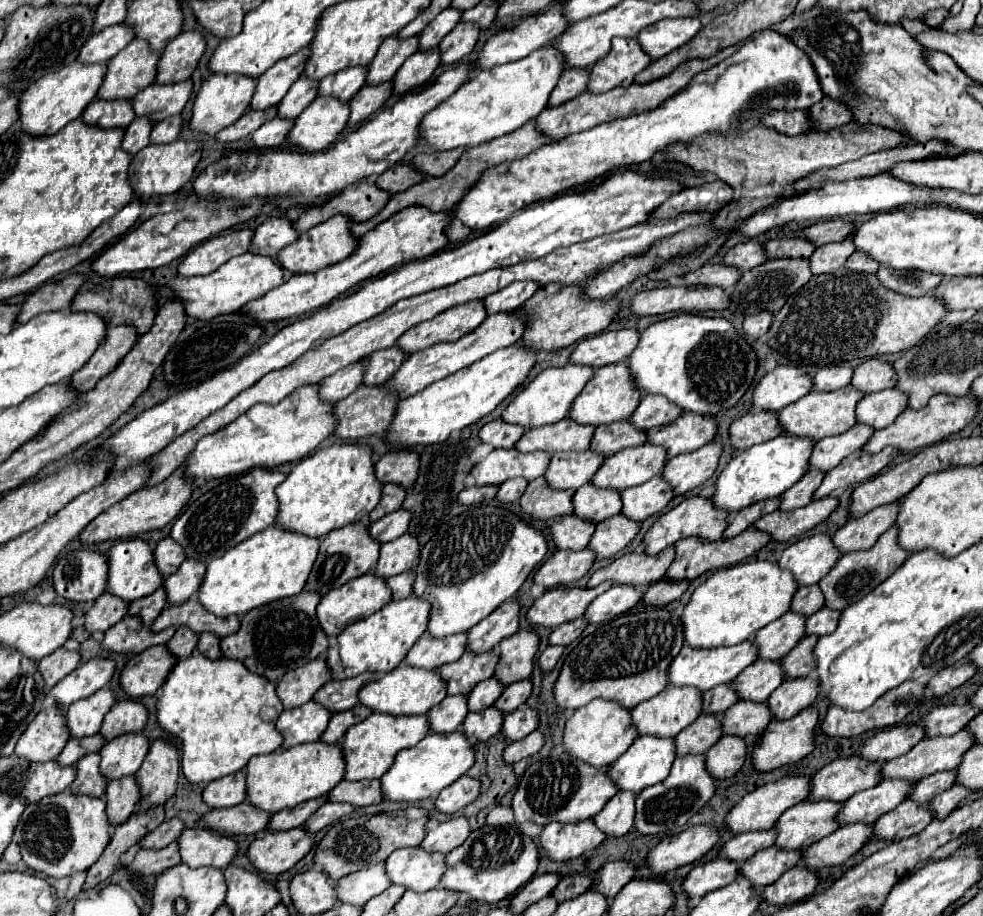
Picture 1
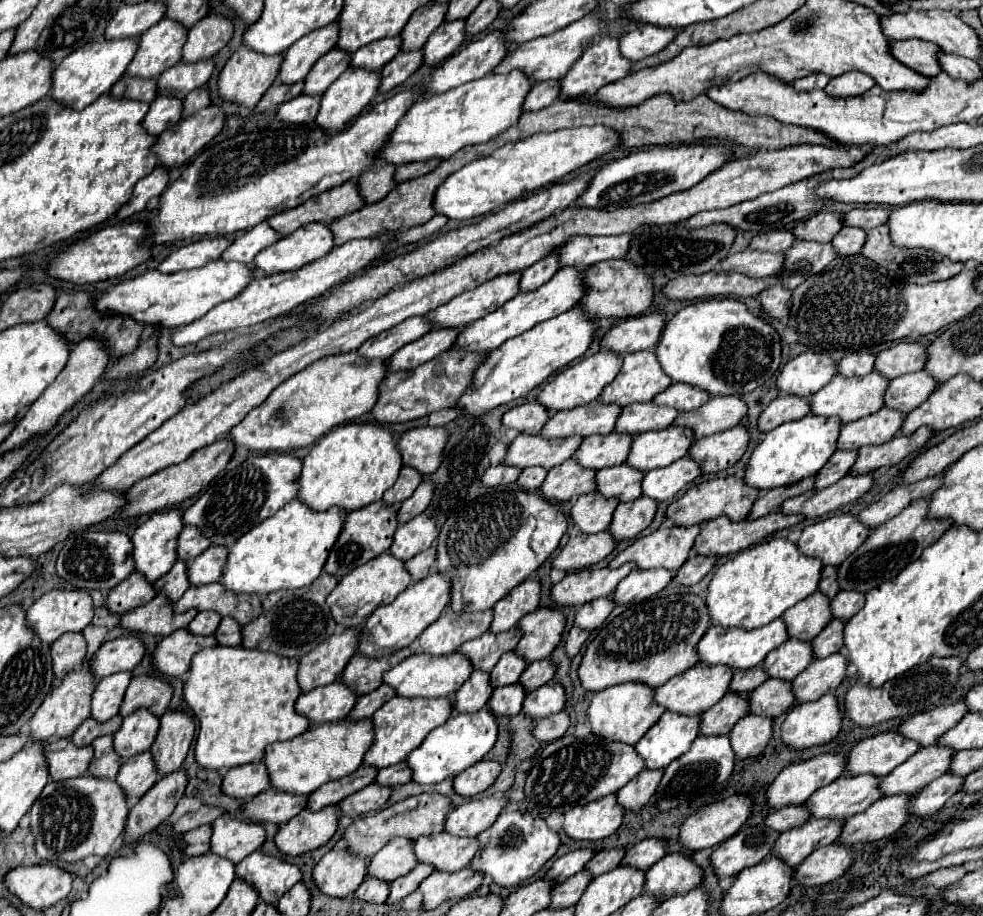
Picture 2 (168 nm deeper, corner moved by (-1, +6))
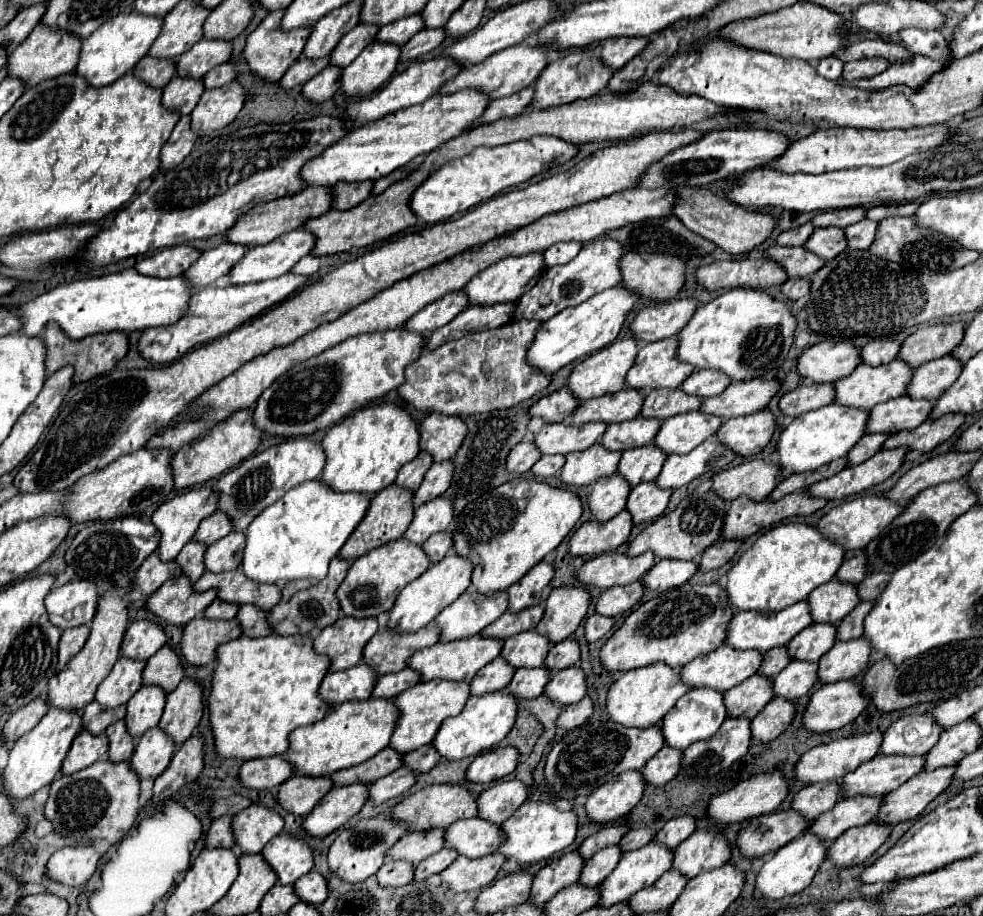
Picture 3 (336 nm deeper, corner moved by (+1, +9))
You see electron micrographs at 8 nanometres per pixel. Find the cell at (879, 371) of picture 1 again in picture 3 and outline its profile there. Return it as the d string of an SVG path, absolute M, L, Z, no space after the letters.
M964 323L922 327L904 339L898 357L900 361L908 363L908 367L916 369L922 363L948 355L960 343L962 333L964 333Z

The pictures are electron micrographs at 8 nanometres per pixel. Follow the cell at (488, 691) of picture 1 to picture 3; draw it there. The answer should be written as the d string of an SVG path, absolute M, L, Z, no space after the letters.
M524 631L512 635L502 645L502 659L508 661L514 669L520 667L540 667L544 657L548 655L550 641L536 631Z

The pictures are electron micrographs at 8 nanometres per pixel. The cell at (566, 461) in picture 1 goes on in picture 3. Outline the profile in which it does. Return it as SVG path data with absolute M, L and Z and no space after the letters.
M634 417L632 421L608 425L604 435L600 437L600 445L608 447L608 451L626 451L626 449L636 449L642 445L648 445L656 431L660 427L658 419L644 419L644 417Z

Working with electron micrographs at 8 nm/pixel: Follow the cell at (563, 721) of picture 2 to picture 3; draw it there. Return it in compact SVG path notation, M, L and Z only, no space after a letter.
M584 697L582 701L568 705L562 709L562 713L556 719L556 727L558 729L574 729L586 723L586 719L592 715L592 701L588 697Z

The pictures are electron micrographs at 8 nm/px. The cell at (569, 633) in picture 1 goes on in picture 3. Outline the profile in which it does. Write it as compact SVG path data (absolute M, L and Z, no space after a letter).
M634 581L624 587L606 589L596 603L596 613L604 615L604 617L616 617L616 615L632 609L640 601L642 595L644 595L644 587L640 581Z

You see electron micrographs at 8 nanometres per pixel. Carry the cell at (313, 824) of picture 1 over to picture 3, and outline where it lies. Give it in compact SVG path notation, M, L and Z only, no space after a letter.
M400 767L396 771L392 771L390 775L386 777L380 777L378 781L374 781L370 785L370 791L368 791L368 799L376 805L388 801L388 799L394 799L402 793L406 793L416 781L416 775L412 771L408 771L408 767Z

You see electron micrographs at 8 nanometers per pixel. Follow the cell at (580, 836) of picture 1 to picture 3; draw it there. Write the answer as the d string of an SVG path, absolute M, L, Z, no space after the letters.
M626 771L590 793L584 803L586 815L598 825L612 823L640 801L644 787L640 771Z

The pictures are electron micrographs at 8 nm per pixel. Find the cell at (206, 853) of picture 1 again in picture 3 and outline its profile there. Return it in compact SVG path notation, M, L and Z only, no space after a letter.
M250 805L248 809L232 817L232 833L234 833L232 849L238 855L260 853L264 845L282 831L282 827L284 821L278 813L262 805Z

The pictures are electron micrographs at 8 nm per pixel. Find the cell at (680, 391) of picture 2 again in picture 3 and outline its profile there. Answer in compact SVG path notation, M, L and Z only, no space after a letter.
M694 371L680 385L680 391L706 399L706 397L720 395L728 385L730 385L730 379L720 371Z

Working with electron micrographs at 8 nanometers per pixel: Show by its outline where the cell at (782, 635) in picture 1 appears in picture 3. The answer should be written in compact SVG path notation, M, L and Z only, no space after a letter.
M828 581L816 587L808 599L808 609L812 611L812 623L840 623L860 601L856 595L856 585L846 585L840 581Z

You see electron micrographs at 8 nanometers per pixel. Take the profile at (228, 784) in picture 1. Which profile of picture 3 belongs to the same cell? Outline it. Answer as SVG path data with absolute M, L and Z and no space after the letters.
M282 755L250 759L240 765L240 783L246 789L274 789L292 775L292 767Z

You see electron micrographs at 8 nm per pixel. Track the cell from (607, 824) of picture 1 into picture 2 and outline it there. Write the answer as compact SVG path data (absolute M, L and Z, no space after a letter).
M642 770L642 774L634 776L622 790L618 790L618 804L626 810L638 810L642 808L654 794L664 776L662 770Z

